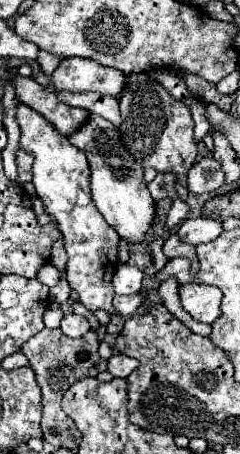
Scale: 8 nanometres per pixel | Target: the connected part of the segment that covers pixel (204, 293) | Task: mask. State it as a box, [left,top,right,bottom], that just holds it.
[178,283,222,323]

